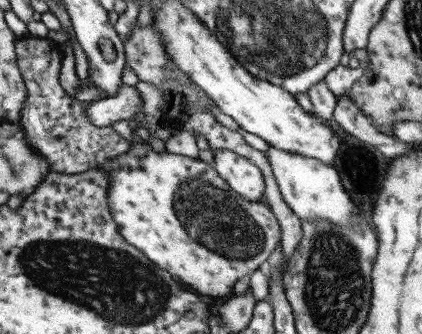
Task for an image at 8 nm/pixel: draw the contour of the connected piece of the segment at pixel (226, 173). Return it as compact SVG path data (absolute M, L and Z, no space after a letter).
M233 150L212 152L215 169L237 193L252 202L266 202L267 182L263 170L255 162Z

